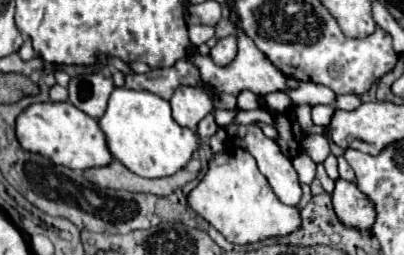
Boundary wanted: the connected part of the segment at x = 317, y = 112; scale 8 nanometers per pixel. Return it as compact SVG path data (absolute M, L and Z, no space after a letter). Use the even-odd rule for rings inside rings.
M316 105L314 109L312 109L312 121L316 123L316 125L330 125L330 119L332 119L332 115L334 115L334 107L332 105Z

